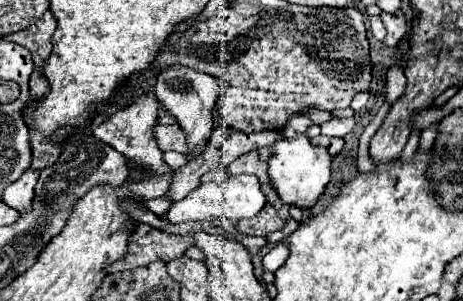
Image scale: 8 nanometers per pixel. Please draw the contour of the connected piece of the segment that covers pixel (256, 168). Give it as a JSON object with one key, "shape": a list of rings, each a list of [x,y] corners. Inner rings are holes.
{"shape":[[[250,152],[246,156],[242,156],[242,160],[236,160],[234,164],[228,166],[228,170],[236,170],[236,172],[244,172],[244,174],[254,174],[258,176],[260,188],[270,188],[270,178],[268,178],[268,168],[266,162],[260,160],[258,152]]]}

